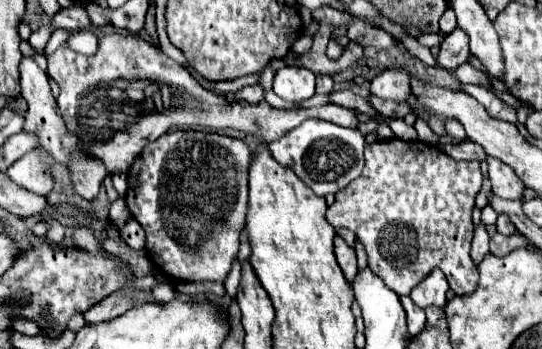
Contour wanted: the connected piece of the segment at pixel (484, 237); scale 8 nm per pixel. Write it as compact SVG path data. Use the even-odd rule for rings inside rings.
M480 223L478 227L476 227L476 231L474 231L474 239L472 239L472 261L478 265L486 255L488 255L488 241L490 241L490 237L488 237L488 233L486 233L486 225L484 223Z

